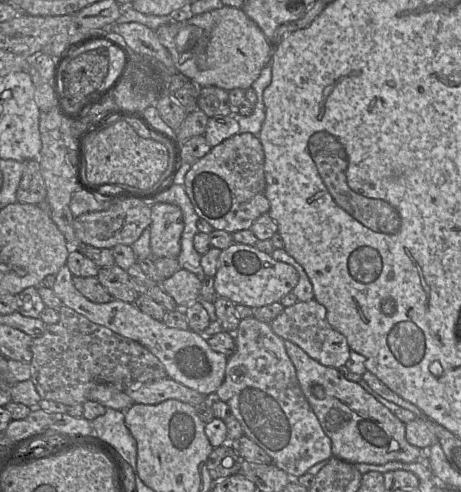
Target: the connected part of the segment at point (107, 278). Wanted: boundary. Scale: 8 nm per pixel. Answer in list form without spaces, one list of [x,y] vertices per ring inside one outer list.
[[[116,264],[100,267],[97,278],[116,300],[134,303],[140,295],[128,273]]]

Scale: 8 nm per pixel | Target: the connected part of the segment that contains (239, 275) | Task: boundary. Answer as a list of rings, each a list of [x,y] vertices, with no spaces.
[[[233,243],[220,253],[214,288],[218,296],[227,298],[236,305],[257,308],[279,302],[293,290],[298,281],[298,272],[291,265],[273,259],[252,245]]]

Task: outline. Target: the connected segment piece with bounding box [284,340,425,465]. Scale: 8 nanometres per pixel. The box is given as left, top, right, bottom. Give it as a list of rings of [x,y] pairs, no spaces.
[[[284,340],[284,345],[286,352],[296,369],[300,387],[316,414],[323,431],[331,439],[332,456],[350,463],[379,465],[392,461],[400,461],[404,463],[422,461],[425,457],[425,451],[408,443],[405,437],[405,424],[388,408],[377,401],[358,383],[346,379],[337,368],[320,364],[291,341]]]

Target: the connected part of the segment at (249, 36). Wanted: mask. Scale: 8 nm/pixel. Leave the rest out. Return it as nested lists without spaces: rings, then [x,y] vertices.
[[[223,6],[219,9],[194,15],[185,21],[171,21],[160,26],[155,32],[161,44],[169,51],[177,71],[202,88],[216,86],[227,91],[235,88],[247,90],[252,87],[262,69],[269,62],[272,65],[273,46],[258,25],[240,8]]]

